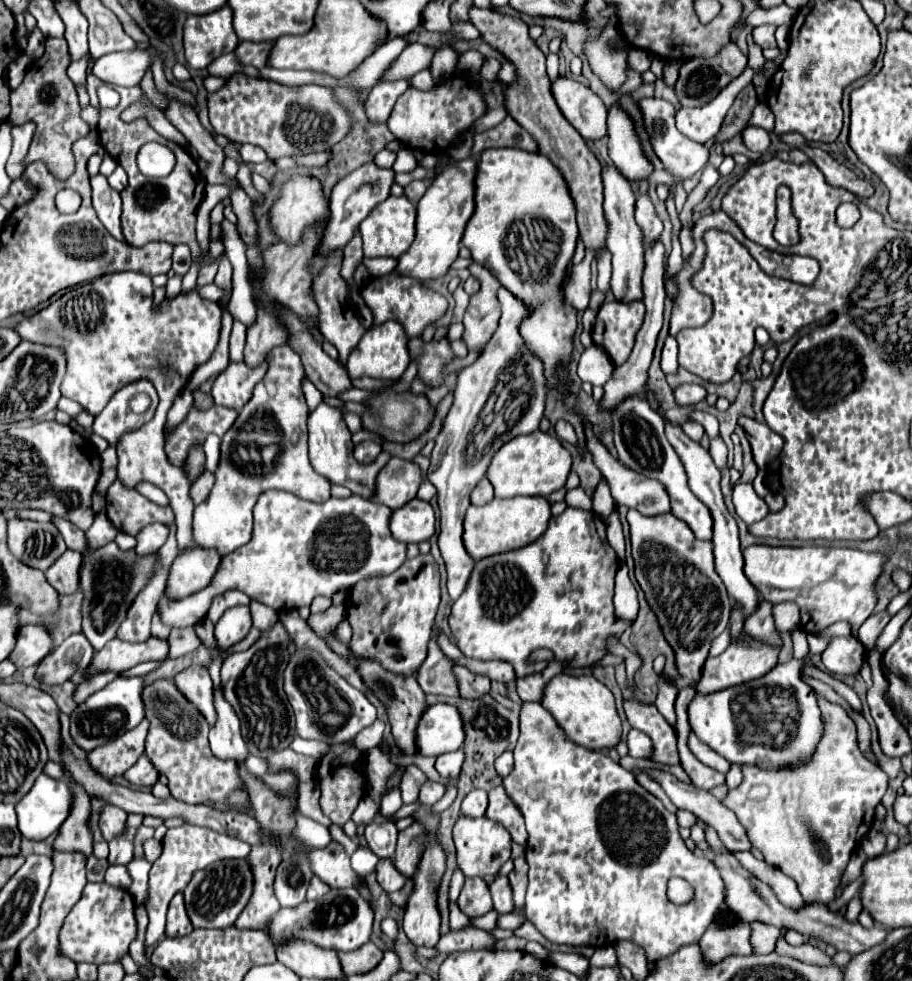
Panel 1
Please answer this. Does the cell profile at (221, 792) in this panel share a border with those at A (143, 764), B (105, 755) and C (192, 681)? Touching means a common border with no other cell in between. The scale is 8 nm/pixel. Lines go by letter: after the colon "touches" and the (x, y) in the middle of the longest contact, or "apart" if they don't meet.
A: touches (151, 763)
B: touches (146, 733)
C: touches (191, 702)

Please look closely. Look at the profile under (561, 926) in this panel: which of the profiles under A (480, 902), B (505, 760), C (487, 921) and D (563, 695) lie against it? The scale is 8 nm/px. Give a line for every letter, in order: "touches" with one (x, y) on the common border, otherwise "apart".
A: apart
B: touches (513, 765)
C: apart
D: touches (563, 731)

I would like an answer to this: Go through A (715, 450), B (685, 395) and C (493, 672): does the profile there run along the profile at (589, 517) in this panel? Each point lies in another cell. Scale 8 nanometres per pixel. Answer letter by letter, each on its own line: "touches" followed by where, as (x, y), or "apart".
A: apart
B: apart
C: touches (494, 660)

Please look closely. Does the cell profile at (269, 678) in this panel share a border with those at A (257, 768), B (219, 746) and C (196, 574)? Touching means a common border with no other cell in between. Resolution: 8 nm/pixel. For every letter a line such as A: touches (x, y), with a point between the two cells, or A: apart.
A: touches (258, 756)
B: touches (237, 717)
C: apart

